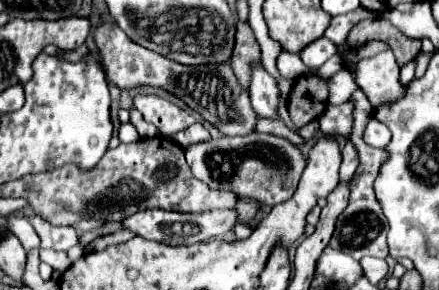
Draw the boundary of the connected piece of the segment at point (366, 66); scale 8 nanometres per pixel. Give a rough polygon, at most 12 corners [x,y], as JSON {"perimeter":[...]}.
{"perimeter":[[390,49],[356,63],[354,81],[372,105],[402,95]]}

